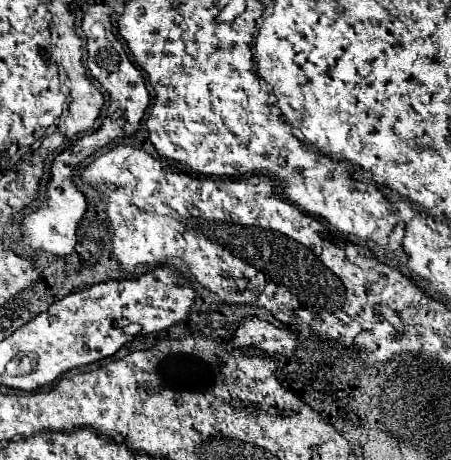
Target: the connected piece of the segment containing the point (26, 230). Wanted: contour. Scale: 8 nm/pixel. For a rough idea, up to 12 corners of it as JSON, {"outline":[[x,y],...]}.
{"outline":[[57,156],[47,201],[21,219],[19,247],[73,253],[87,203]]}

